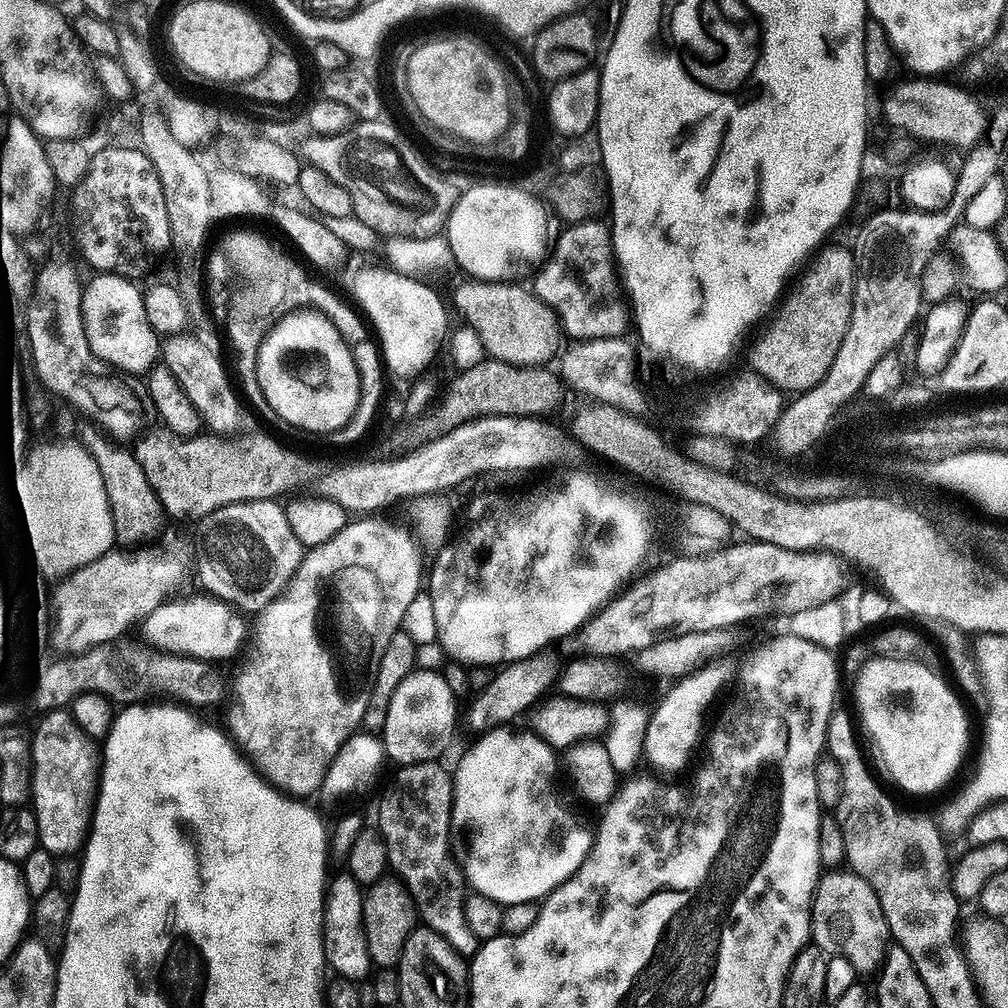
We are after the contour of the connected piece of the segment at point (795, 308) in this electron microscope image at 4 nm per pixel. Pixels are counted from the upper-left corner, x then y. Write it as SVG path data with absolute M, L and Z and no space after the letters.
M827 247L803 276L792 298L783 303L780 317L752 352L755 375L788 394L805 392L822 382L852 325L852 299L856 293L855 255L849 249L847 252L844 248Z

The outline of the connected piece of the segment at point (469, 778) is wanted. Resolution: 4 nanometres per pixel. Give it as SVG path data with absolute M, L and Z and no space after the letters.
M506 731L483 733L454 768L452 778L452 831L462 857L464 879L473 893L505 906L543 901L579 870L590 847L590 832L588 836L584 828L574 829L564 840L564 824L571 822L572 812L556 789L557 753L552 745L524 740L520 749L512 752L512 736Z

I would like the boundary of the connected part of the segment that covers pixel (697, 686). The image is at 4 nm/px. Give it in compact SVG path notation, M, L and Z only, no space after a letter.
M707 662L700 665L696 671L684 675L677 679L672 689L665 694L660 700L660 705L655 709L651 709L648 717L648 729L646 730L646 738L644 739L643 759L648 760L648 764L656 772L680 772L692 760L692 755L696 752L696 747L701 747L702 737L706 732L706 724L704 728L704 715L708 712L708 707L716 700L716 695L724 688L724 683L728 680L728 668L724 664L716 664L718 662Z

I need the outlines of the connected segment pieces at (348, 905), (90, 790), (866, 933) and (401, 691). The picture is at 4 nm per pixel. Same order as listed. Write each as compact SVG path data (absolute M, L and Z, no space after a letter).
M340 870L337 876L335 873L329 879L324 897L324 959L327 967L331 971L333 968L336 976L357 982L367 981L374 968L362 922L364 895L358 881L347 870Z
M57 710L41 715L36 721L36 729L30 739L30 771L32 774L32 791L30 807L38 822L39 847L53 856L71 856L83 849L88 830L92 823L92 809L96 806L98 791L98 769L102 764L102 752L91 735L80 727L77 717L68 710Z
M828 870L820 876L812 894L811 943L828 956L844 956L858 974L875 973L879 969L890 946L888 923L882 914L878 894L870 890L858 873Z
M413 670L398 686L384 715L382 741L384 752L393 765L417 764L427 760L439 761L456 732L456 704L458 697L446 686L446 678L439 671Z

